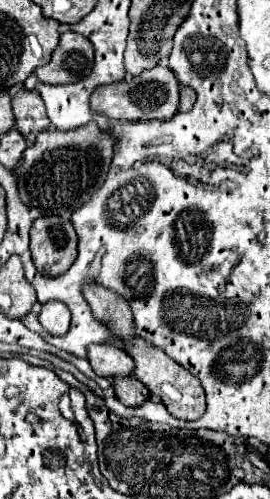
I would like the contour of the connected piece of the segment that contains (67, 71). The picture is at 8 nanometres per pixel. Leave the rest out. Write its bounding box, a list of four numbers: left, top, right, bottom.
[35,31,93,83]

